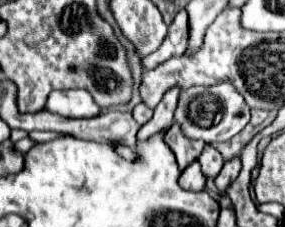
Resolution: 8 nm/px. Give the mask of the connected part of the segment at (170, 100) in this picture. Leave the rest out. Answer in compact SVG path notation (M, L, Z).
M175 85L175 87L171 87L171 89L163 95L163 99L159 101L159 105L155 107L153 117L139 129L137 139L147 139L147 135L153 135L153 133L157 133L157 131L161 131L161 129L167 129L167 127L173 123L173 113L175 113L175 109L177 109L179 93L181 93L181 89Z

